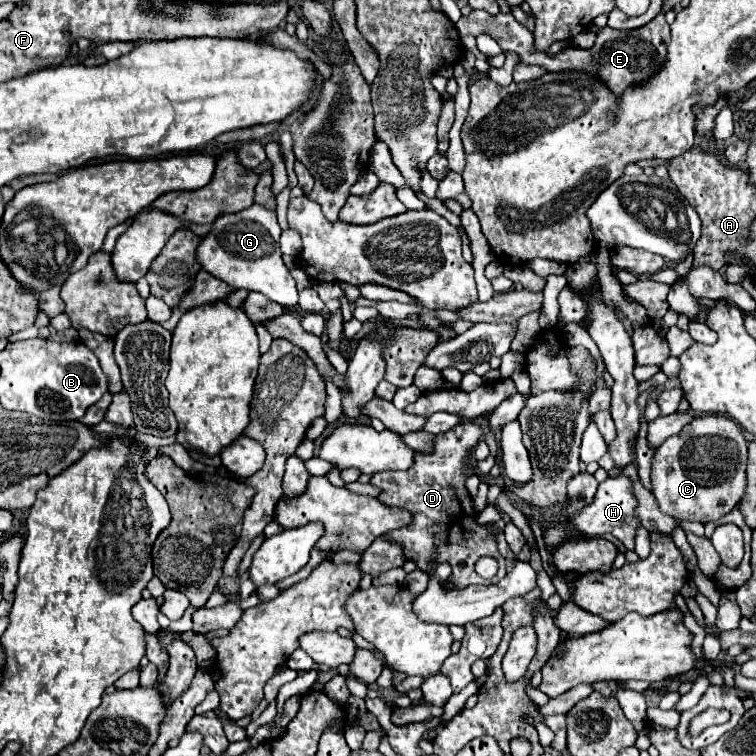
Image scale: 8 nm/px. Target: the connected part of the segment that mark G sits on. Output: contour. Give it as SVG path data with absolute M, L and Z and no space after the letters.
M252 204L248 210L236 214L222 214L220 220L214 222L214 230L206 234L198 246L198 262L206 272L220 278L228 286L256 290L278 302L282 308L296 308L298 290L294 278L282 262L278 244L280 232L276 212L262 204Z

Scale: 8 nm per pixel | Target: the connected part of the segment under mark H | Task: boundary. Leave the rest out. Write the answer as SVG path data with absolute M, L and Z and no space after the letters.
M624 474L600 482L594 502L590 506L586 506L582 512L578 512L578 520L574 520L576 524L554 524L552 522L550 528L544 532L544 542L548 546L558 546L562 540L568 540L570 536L578 536L580 532L592 534L592 536L594 534L596 536L612 534L626 550L634 550L634 538L636 538L636 530L640 528L640 520L636 518L638 500L636 500L630 484L632 484L632 480Z

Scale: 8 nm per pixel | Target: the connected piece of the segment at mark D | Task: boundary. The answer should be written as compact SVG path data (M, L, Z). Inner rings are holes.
M462 422L458 424L458 428L454 428L454 432L444 432L442 436L434 438L432 454L416 452L414 466L410 470L382 472L382 474L374 474L370 480L370 484L382 488L378 500L390 506L402 506L414 514L410 526L394 530L386 536L398 540L398 544L404 546L406 558L416 560L418 568L424 572L428 568L428 560L432 554L436 554L438 558L436 566L444 560L450 562L452 566L450 580L458 580L458 588L470 584L496 584L506 576L506 560L500 556L494 540L486 542L486 526L480 526L476 522L476 510L472 498L464 488L466 476L462 474L462 464L480 438L482 438L482 428L478 424ZM486 556L494 557L498 561L498 574L492 580L484 580L474 572L474 564Z

